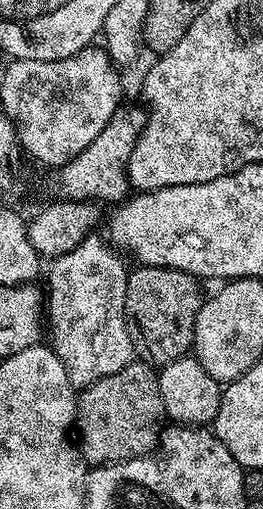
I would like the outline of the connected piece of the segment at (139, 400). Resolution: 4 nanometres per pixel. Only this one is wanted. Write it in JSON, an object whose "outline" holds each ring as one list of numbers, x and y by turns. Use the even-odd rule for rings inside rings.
{"outline":[[134,362,123,366,123,370,115,370,115,374,107,374,107,378,99,378,99,382,89,385,77,397,76,435,81,435,79,447,81,458,86,465,118,464,121,460,130,460,147,456,157,447,163,431,165,407,159,394,158,369,148,362]]}

